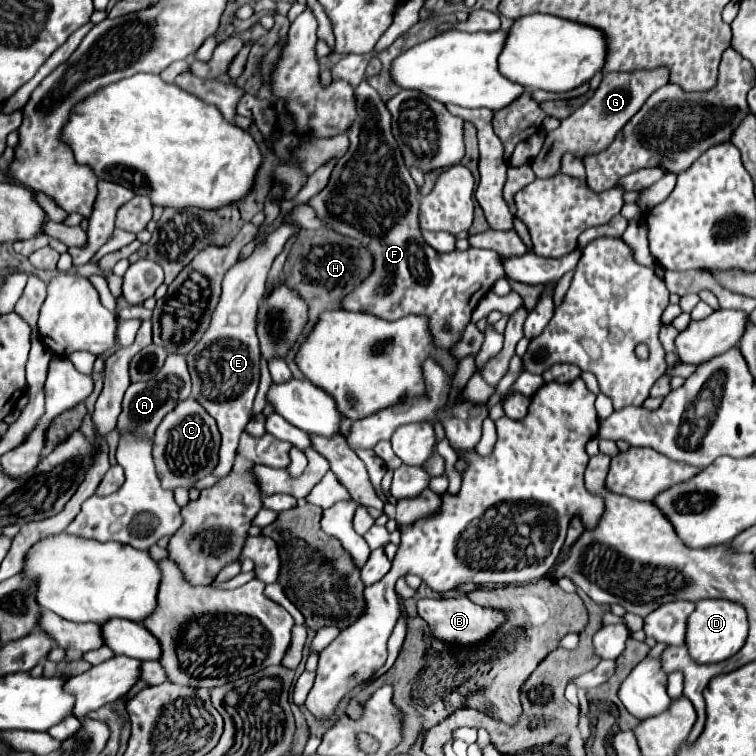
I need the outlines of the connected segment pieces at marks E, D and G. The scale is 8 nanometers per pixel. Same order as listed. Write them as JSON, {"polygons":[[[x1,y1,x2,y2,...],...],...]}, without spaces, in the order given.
{"polygons":[[[282,224,274,230,266,244,254,250,246,260,236,262,224,276,222,296,212,314,212,322,204,332,204,338,186,354,188,370,192,376,192,398,198,400,206,412,218,422,222,434,220,462,214,468,214,476,226,476,232,470,238,438,246,424,252,420,252,402,260,380,260,350,256,338,256,306,266,292,266,278,274,258,282,252,286,240,294,234,294,228]],[[700,600,696,602,696,610,688,618,686,644,688,654,696,664,712,664,728,660,744,646,746,636,748,636,746,610,730,600]],[[666,66,654,68,654,70,634,70,634,72,608,72,604,74,598,90,592,94,592,98,580,106,574,114,570,114,566,120,560,122,556,130,552,130,546,136,544,148,530,164,536,178,550,178,558,174,560,170,560,158,570,152,578,158,584,154,596,154,608,146,608,142,614,140,620,128,644,106,644,102,654,94,658,88,670,82,670,70]]]}

